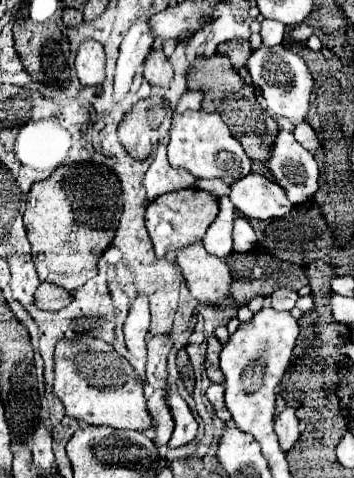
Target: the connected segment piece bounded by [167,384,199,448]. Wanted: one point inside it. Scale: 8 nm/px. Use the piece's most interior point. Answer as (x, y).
(186, 426)

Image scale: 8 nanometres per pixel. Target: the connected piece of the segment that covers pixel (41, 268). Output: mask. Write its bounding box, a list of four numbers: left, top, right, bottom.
[23,162,121,292]

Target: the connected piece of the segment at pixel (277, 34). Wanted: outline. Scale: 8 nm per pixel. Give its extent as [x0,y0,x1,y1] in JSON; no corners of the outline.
[261,20,285,46]

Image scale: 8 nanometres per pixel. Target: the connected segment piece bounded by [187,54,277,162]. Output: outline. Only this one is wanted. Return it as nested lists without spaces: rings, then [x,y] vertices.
[[[213,54],[209,58],[199,58],[187,72],[187,90],[199,90],[203,92],[203,104],[201,108],[207,112],[217,112],[221,114],[223,122],[229,126],[231,134],[239,138],[245,154],[251,160],[267,162],[271,144],[277,136],[277,124],[275,120],[259,106],[255,98],[253,86],[245,84],[241,76],[235,72],[231,66],[231,60],[221,54]]]

